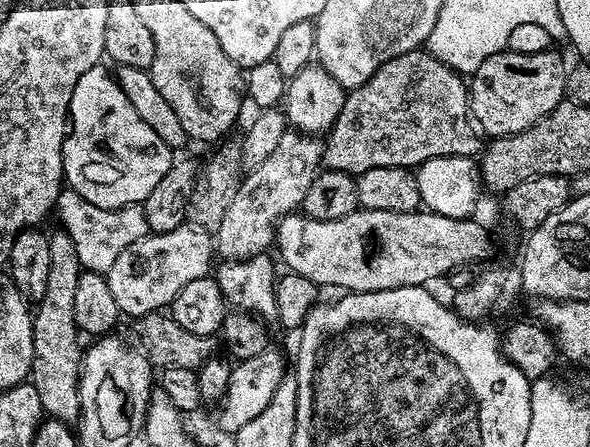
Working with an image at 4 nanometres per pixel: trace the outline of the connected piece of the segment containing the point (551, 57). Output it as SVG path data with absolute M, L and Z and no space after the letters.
M503 49L497 51L492 57L488 57L479 67L472 72L468 79L468 114L476 124L477 130L481 132L483 136L490 139L503 139L505 135L515 135L521 131L527 131L529 127L534 127L538 122L546 115L551 115L557 107L567 98L566 94L566 72L568 70L568 63L562 60L562 55L556 49L549 49L538 53L518 53Z

